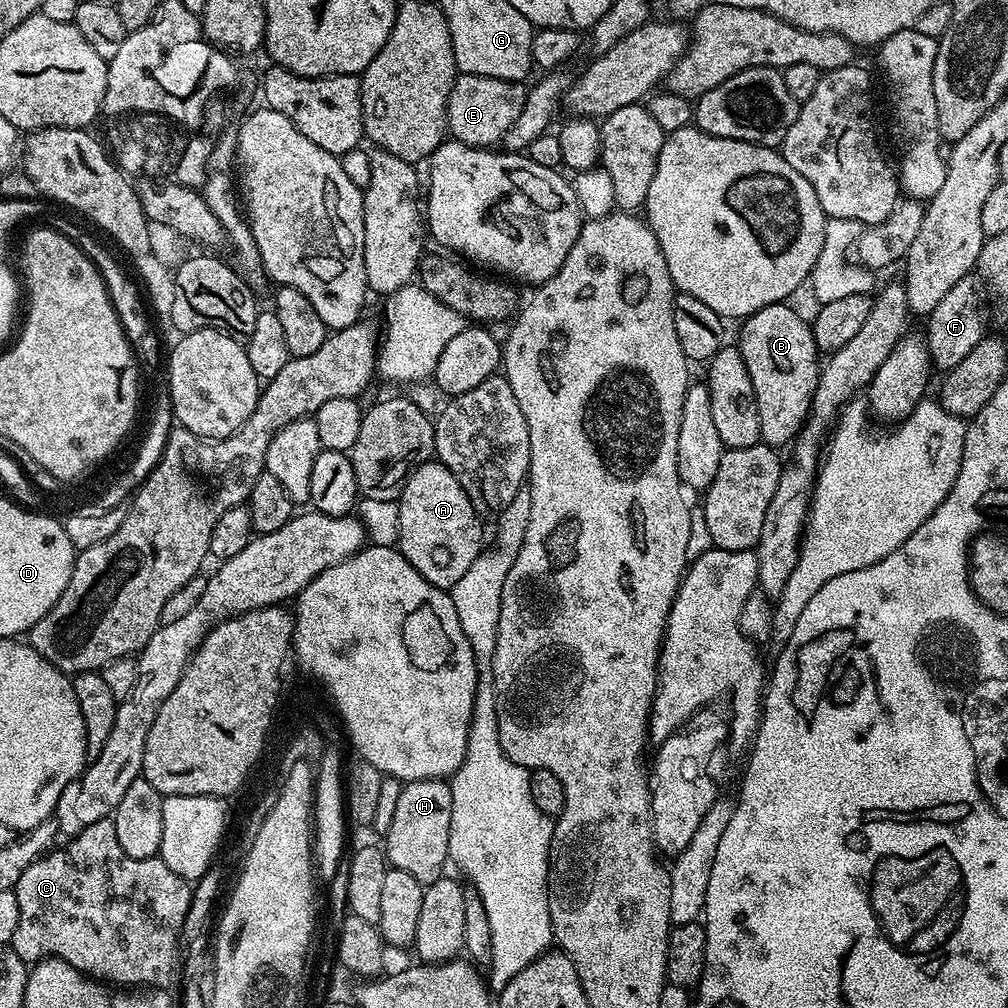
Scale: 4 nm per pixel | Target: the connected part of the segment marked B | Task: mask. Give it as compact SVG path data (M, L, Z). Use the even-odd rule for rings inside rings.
M781 302L779 304L771 304L766 306L762 310L758 310L753 316L747 317L743 321L744 324L740 328L740 341L738 341L738 347L742 354L742 362L746 362L746 370L750 374L750 382L754 386L754 398L756 399L756 405L758 406L758 426L760 427L760 439L768 447L777 450L783 449L782 446L791 445L795 441L796 437L800 435L801 428L804 427L811 411L812 411L812 399L814 398L814 390L818 386L820 381L820 369L822 367L822 353L819 348L816 347L814 342L814 334L812 333L812 325L807 319L803 320L794 309L791 308L791 303Z

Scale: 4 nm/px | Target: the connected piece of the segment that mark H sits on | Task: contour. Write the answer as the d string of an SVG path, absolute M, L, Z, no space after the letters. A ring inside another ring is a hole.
M409 780L398 794L393 821L386 833L388 841L382 844L386 860L391 867L406 870L410 878L422 885L429 885L445 875L444 864L448 859L448 835L450 834L450 802L452 786L443 780Z

